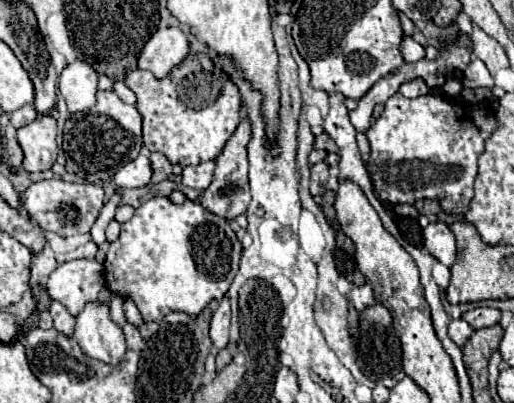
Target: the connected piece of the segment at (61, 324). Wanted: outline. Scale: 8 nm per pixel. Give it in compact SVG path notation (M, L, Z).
M51 301L51 307L49 307L49 313L53 317L53 323L55 323L55 329L65 333L65 335L71 335L73 333L73 325L75 325L75 317L59 303L59 301Z

